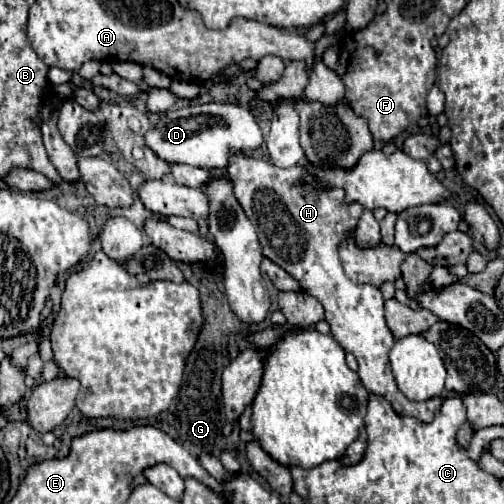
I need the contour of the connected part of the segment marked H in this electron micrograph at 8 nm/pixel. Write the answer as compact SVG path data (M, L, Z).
M230 153L222 177L232 183L234 197L256 227L264 257L288 271L306 293L314 295L324 305L332 337L346 353L352 353L358 359L358 375L364 387L372 395L384 397L396 415L430 423L444 403L444 397L416 403L398 391L388 361L394 337L384 321L382 293L372 285L352 283L338 257L340 241L356 227L364 207L360 203L344 203L344 189L340 187L322 187L318 179L306 171L304 163L282 169L270 161L254 159L244 153Z

